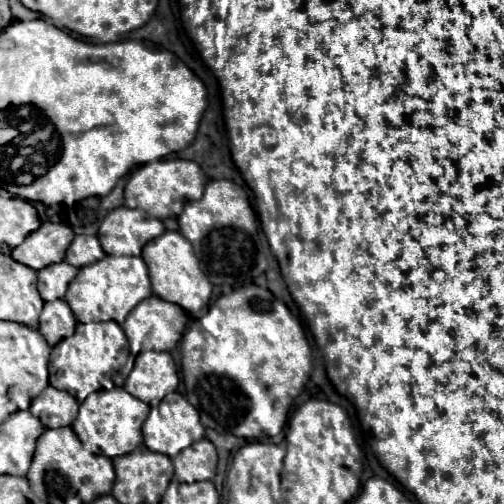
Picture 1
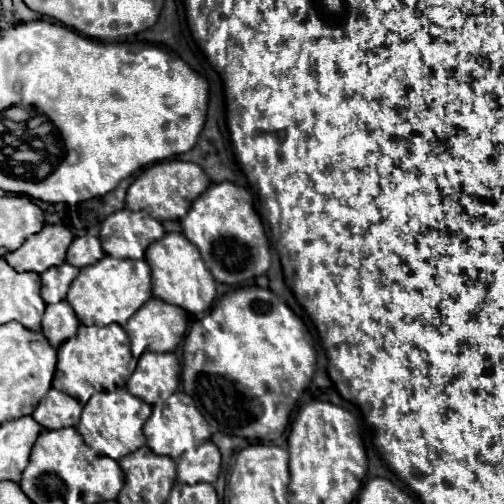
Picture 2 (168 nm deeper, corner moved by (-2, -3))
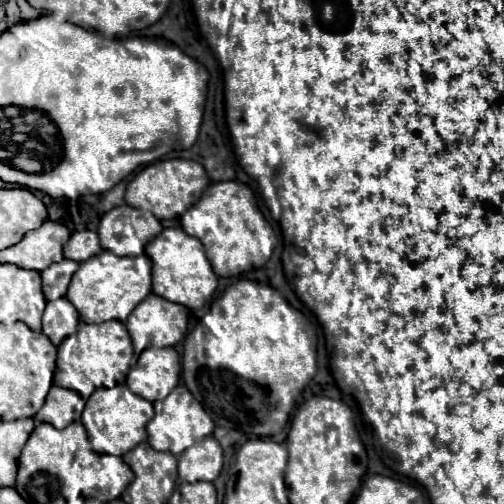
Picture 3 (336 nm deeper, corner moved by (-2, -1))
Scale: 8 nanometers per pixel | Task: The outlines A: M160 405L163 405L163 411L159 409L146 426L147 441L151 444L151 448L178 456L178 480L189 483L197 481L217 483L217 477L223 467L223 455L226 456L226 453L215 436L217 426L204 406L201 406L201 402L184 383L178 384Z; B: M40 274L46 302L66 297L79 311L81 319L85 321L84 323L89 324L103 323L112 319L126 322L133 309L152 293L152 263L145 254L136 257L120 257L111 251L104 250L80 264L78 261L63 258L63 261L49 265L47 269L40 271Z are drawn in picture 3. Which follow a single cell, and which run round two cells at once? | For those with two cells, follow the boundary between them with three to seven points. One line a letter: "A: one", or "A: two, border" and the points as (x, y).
A: two, border (214, 435), (205, 436), (197, 440), (177, 455)
B: two, border (80, 264), (70, 278), (66, 296)

